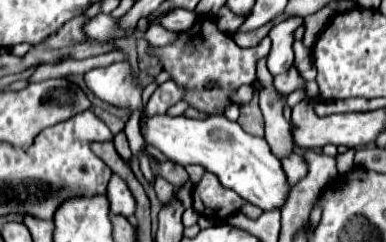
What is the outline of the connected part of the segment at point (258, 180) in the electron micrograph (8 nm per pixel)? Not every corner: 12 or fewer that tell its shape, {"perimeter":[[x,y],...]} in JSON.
{"perimeter":[[225,116],[139,128],[175,164],[205,166],[263,210],[285,204],[265,138]]}

